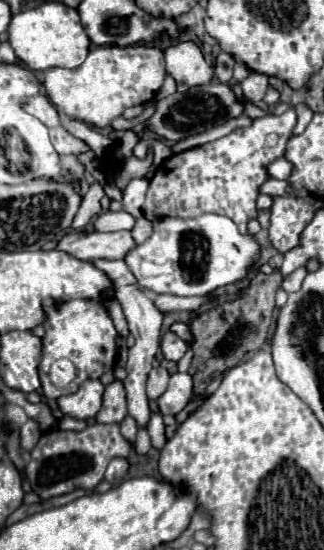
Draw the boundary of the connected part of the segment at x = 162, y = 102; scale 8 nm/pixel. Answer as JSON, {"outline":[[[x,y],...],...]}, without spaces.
{"outline":[[[210,81],[206,85],[188,89],[186,93],[174,93],[170,97],[158,99],[156,111],[146,121],[146,127],[152,133],[156,133],[168,141],[180,141],[180,139],[186,139],[190,135],[198,135],[206,129],[212,129],[216,125],[222,125],[228,119],[240,117],[242,111],[244,111],[244,101],[240,101],[226,83]]]}

